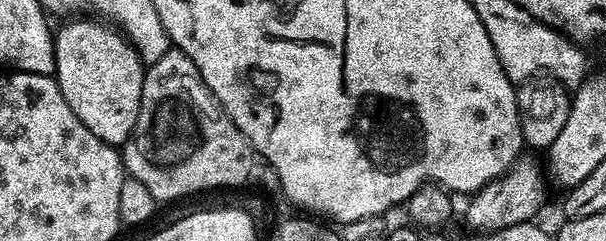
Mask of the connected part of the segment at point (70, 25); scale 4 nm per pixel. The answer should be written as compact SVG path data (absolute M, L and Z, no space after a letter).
M90 16L66 20L54 34L54 73L68 108L109 146L120 148L130 139L142 107L147 67L130 39L117 26Z

